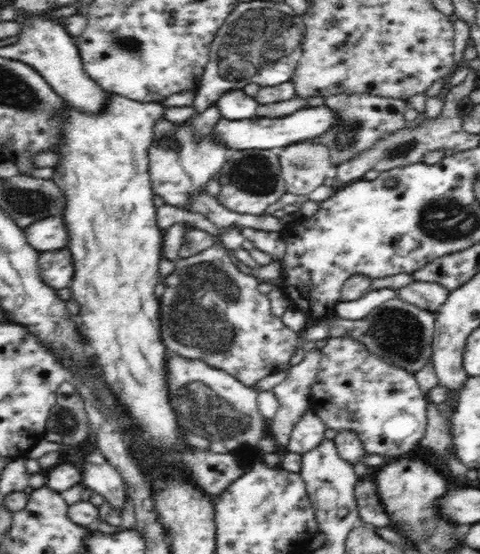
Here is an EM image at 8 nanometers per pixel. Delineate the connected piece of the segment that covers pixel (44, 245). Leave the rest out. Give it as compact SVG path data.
M61 216L37 220L24 230L28 243L39 253L65 248L70 240Z

